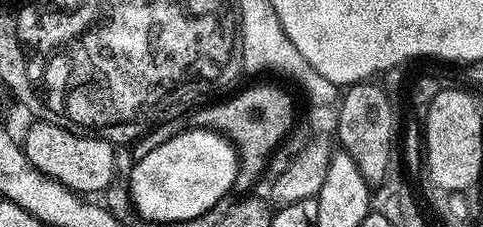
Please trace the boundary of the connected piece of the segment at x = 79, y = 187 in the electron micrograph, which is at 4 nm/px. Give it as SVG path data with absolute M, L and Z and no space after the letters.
M43 120L31 125L24 139L24 151L28 162L37 172L43 172L48 179L60 182L71 192L79 194L102 192L113 182L115 145L92 137L73 139L65 136L60 126Z

